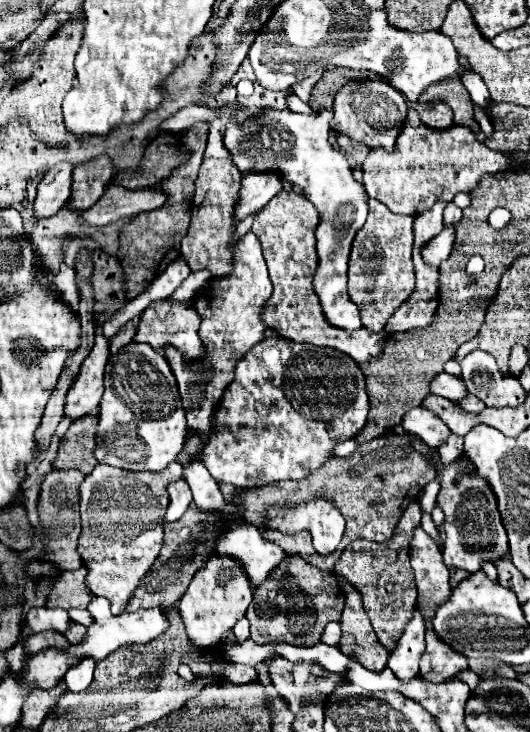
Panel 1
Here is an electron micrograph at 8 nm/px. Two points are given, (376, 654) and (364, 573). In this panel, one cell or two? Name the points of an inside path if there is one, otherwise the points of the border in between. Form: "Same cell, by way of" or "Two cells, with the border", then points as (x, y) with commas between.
Two cells, with the border (338, 580), (346, 581), (348, 585), (352, 585), (354, 589), (357, 589), (362, 594), (364, 609), (368, 613), (378, 641), (390, 652)

